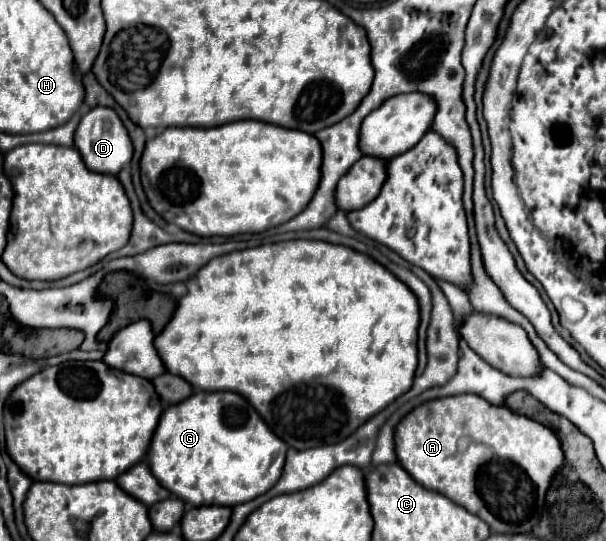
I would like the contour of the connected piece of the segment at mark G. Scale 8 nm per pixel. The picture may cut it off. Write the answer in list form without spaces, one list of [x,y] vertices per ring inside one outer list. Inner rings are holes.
[[[195,392],[191,398],[169,406],[149,446],[149,466],[161,486],[191,506],[237,506],[249,502],[275,486],[283,474],[289,446],[271,432],[257,410],[237,392]]]

